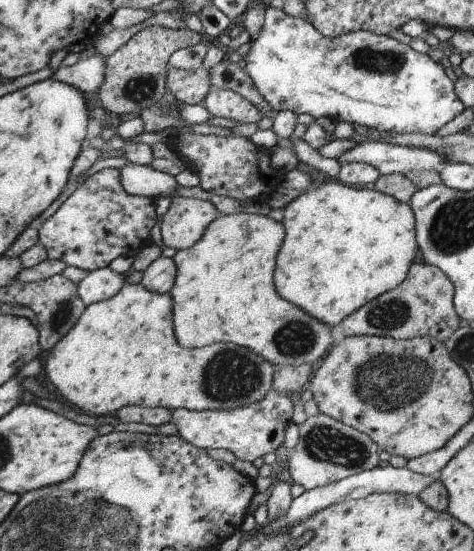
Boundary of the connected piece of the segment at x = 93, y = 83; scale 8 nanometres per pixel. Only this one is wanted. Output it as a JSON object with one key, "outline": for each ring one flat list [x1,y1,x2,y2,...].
{"outline":[[89,51,83,60,75,62,71,66,59,66,49,77,68,85,76,85,81,92,96,93,104,76,104,59,101,55]]}

